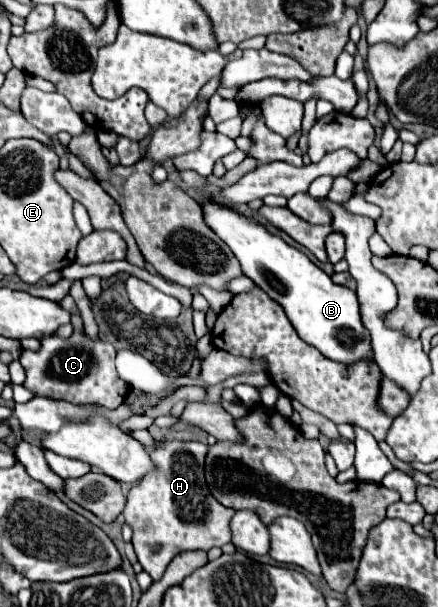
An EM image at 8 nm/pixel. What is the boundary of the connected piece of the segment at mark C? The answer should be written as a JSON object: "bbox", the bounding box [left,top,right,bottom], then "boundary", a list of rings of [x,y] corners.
{"bbox":[20,331,130,409],"boundary":[[[74,331],[68,339],[62,339],[54,333],[50,337],[40,339],[38,351],[22,349],[20,363],[26,369],[24,387],[28,387],[40,397],[62,399],[74,405],[98,403],[106,409],[116,409],[118,405],[122,405],[126,393],[130,391],[130,385],[118,377],[114,357],[114,345],[102,339],[90,339],[82,331]]]}

